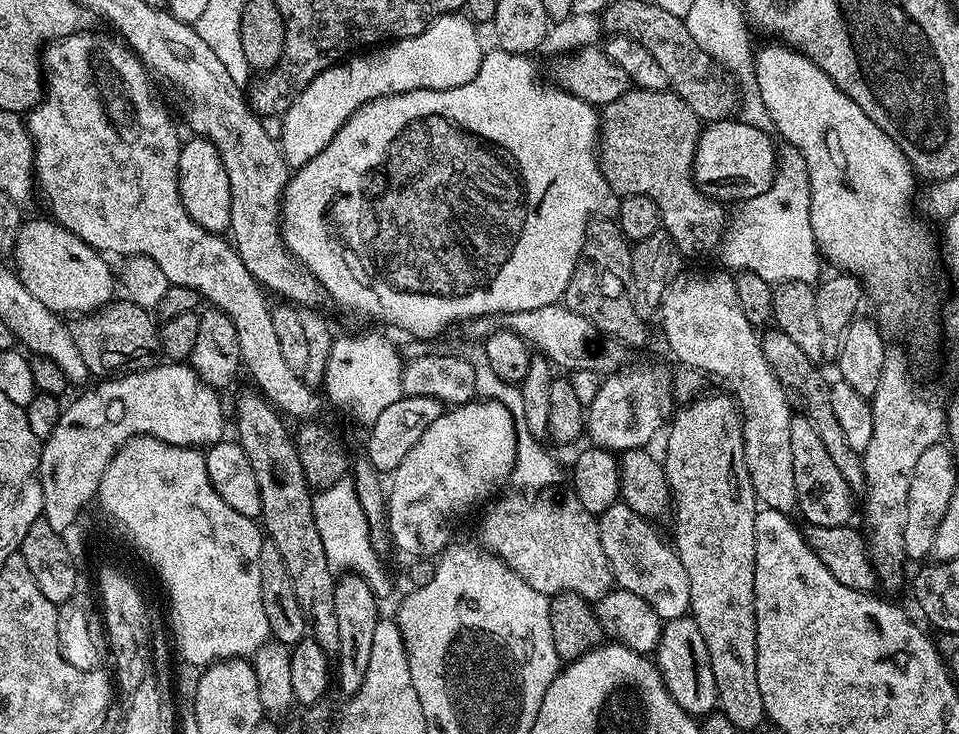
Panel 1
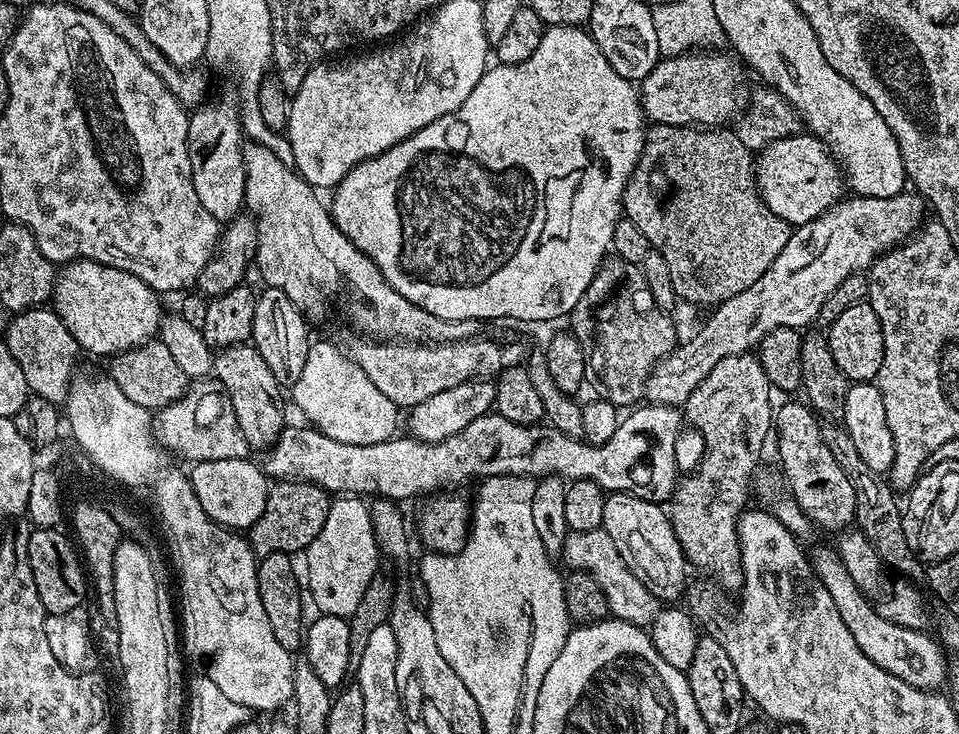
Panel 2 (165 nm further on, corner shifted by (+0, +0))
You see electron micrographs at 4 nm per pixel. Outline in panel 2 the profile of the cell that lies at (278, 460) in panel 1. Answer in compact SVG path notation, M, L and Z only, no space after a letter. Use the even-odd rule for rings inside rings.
M248 342L219 349L212 361L212 372L217 376L215 379L224 395L228 397L234 418L238 418L238 430L242 430L242 438L246 438L249 449L271 448L286 427L284 396L280 393L283 392L282 386L274 374L270 374L270 366L266 366L262 354L258 354L256 347Z

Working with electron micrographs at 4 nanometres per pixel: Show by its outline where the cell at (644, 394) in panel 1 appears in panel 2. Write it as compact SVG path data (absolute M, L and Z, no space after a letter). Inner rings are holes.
M912 190L886 198L853 195L816 220L793 227L792 237L782 246L782 254L770 262L766 274L754 286L746 286L742 294L734 294L734 298L715 305L713 316L685 344L677 343L671 354L657 362L648 373L645 399L649 403L681 407L722 358L752 352L770 330L807 329L807 324L819 317L826 298L850 274L871 268L882 253L903 244L925 223L924 208L926 212L924 197Z

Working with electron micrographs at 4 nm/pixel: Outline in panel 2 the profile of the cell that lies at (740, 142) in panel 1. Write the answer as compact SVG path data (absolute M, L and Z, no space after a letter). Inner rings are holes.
M797 134L770 142L754 160L756 188L760 197L789 226L816 220L846 196L846 177L827 144L811 134Z

